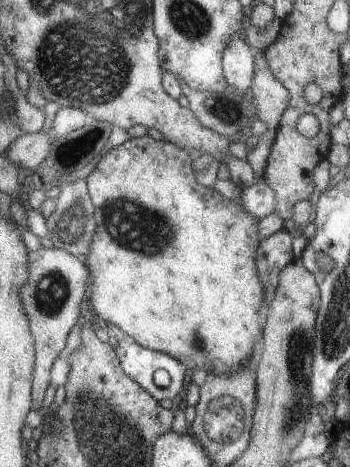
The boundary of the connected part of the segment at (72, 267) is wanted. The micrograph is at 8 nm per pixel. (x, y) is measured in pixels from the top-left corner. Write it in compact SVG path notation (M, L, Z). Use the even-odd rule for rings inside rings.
M42 247L29 254L30 278L21 288L24 308L31 320L31 331L35 338L38 356L35 360L34 378L32 378L32 409L44 409L44 394L51 384L54 361L66 348L72 329L78 325L86 290L90 287L89 266L81 257L64 249Z

